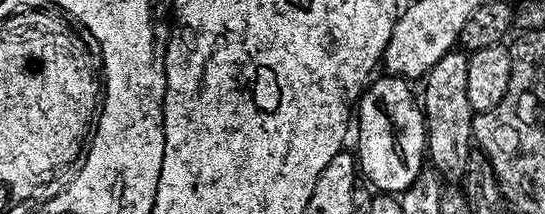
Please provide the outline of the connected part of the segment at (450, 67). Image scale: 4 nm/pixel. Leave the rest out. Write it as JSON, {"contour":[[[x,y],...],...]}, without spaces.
{"contour":[[[454,50],[449,52],[443,58],[439,58],[439,62],[435,62],[435,66],[431,66],[431,70],[425,77],[423,77],[423,84],[425,84],[425,100],[423,99],[423,111],[425,114],[425,134],[427,137],[427,156],[431,161],[432,167],[436,168],[438,173],[446,181],[449,182],[457,182],[461,175],[465,172],[465,167],[469,164],[469,144],[471,148],[471,141],[473,140],[473,118],[474,118],[474,110],[471,106],[471,102],[467,98],[467,86],[465,85],[465,75],[467,74],[467,66],[469,65],[469,56],[466,55],[464,51]]]}

